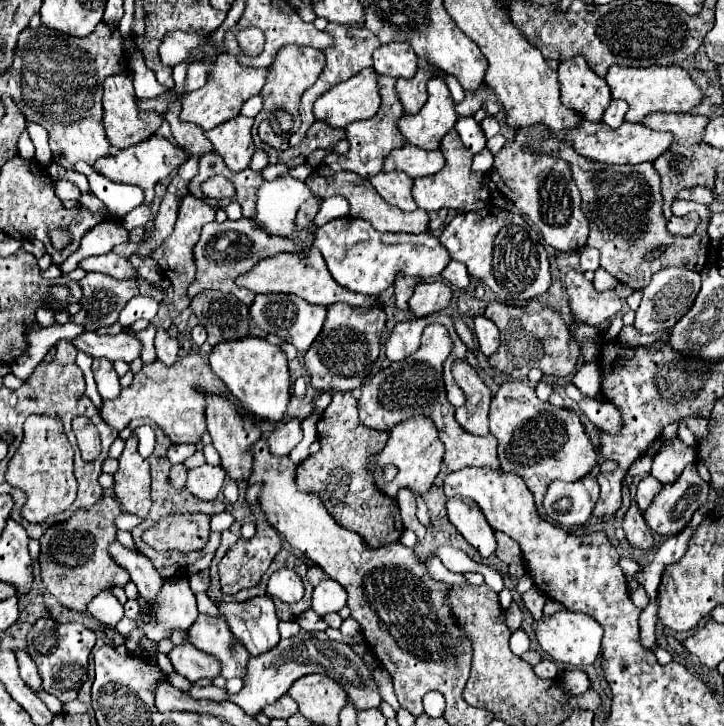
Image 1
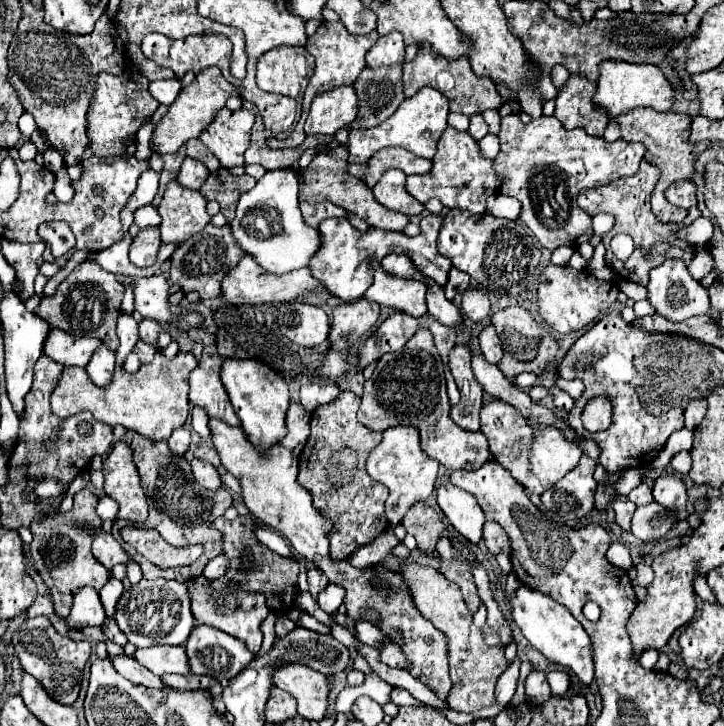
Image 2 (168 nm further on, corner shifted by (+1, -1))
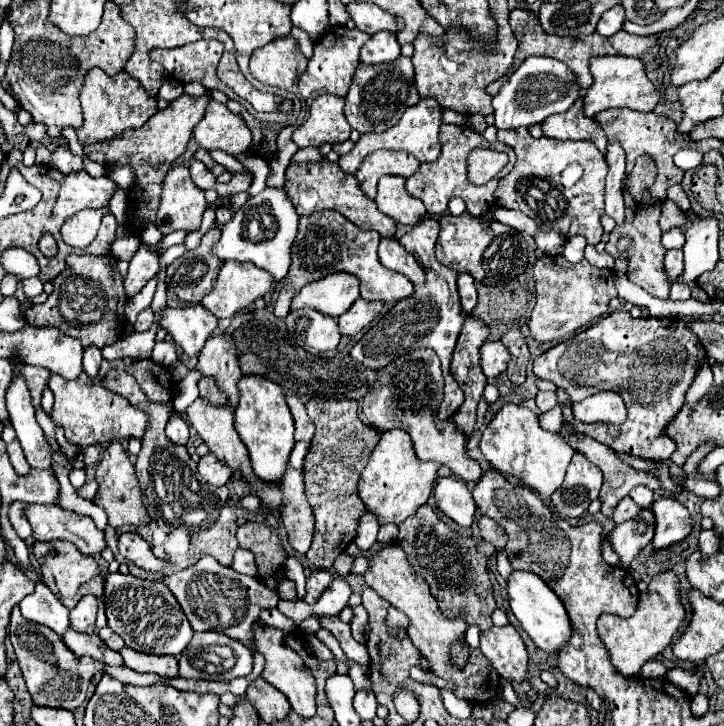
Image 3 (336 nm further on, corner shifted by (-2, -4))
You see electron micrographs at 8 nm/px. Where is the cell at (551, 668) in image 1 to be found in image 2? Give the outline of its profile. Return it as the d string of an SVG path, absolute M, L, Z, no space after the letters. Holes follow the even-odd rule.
M534 669L526 679L526 699L532 705L540 705L550 699L550 685L546 681L546 673Z

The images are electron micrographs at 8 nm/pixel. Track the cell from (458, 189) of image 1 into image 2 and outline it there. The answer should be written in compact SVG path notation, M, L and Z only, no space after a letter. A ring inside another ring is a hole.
M446 127L444 135L438 141L436 159L432 159L432 169L426 175L410 175L406 181L406 189L416 201L426 205L430 199L438 199L444 207L450 209L466 209L470 213L486 211L486 197L496 191L496 177L492 169L492 161L480 157L478 143L462 131Z

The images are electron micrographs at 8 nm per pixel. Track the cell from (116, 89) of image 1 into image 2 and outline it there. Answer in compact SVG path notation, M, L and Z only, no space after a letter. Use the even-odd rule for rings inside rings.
M108 73L98 75L96 83L96 95L90 103L88 113L88 133L90 133L90 149L98 157L118 155L126 151L124 139L132 139L138 129L146 123L146 119L152 117L152 113L158 109L158 101L148 91L148 79L142 75L142 89L136 85L130 77L114 77Z

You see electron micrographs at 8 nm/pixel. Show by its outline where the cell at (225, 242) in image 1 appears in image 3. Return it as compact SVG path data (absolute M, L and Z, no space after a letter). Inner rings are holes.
M211 228L195 250L185 252L167 268L165 284L179 300L197 304L205 294L209 294L209 288L213 288L213 280L223 264L217 256L209 256L209 248L213 248L217 236L221 236L221 230Z

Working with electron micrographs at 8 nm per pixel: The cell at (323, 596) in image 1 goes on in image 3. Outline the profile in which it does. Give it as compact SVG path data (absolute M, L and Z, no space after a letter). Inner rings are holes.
M337 576L329 588L323 592L321 600L313 606L313 614L321 614L321 616L331 616L331 614L339 614L345 606L347 606L347 600L351 596L351 588L349 584Z

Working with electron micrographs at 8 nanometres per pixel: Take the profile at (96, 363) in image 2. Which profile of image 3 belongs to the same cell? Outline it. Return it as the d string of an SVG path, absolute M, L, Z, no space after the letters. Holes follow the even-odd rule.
M97 346L85 348L85 352L83 352L83 372L87 372L89 376L97 376L101 360L103 360L103 356L101 356L101 350Z

